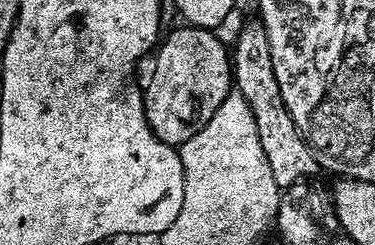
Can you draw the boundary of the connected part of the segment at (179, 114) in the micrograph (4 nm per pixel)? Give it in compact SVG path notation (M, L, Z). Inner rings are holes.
M182 26L175 28L158 45L155 56L155 69L151 72L147 84L143 88L143 109L145 118L153 130L153 134L161 142L172 146L181 146L211 116L223 97L228 95L229 85L233 80L233 60L229 48L218 40L216 33L209 28Z

